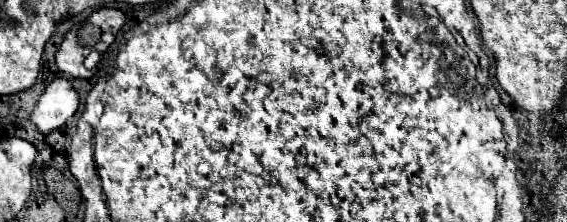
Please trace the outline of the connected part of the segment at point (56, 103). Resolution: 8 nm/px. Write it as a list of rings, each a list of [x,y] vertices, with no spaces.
[[[55,79],[39,97],[29,115],[29,121],[39,129],[39,133],[47,135],[65,125],[67,119],[71,119],[77,111],[77,105],[79,95],[71,87],[71,83],[67,79]]]

